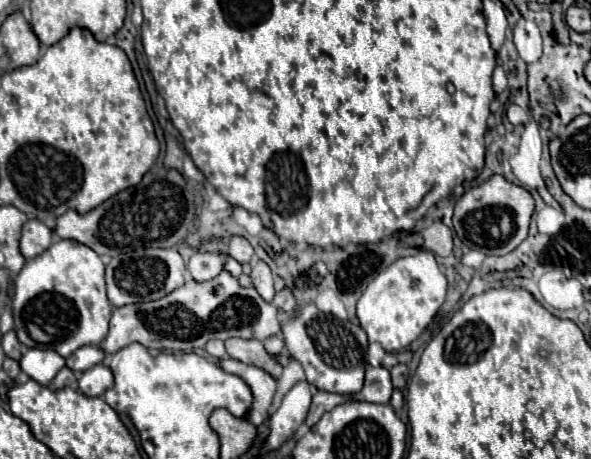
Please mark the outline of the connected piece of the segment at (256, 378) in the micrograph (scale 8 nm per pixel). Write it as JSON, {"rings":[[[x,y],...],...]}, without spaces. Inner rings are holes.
{"rings":[[[230,357],[222,359],[218,365],[226,373],[242,377],[250,385],[250,389],[254,393],[254,403],[252,403],[252,409],[248,413],[248,421],[254,423],[254,425],[262,425],[268,419],[270,401],[272,401],[274,391],[276,391],[276,379],[272,375],[268,375],[260,367],[252,367],[252,365],[240,363],[240,361],[230,359]]]}

